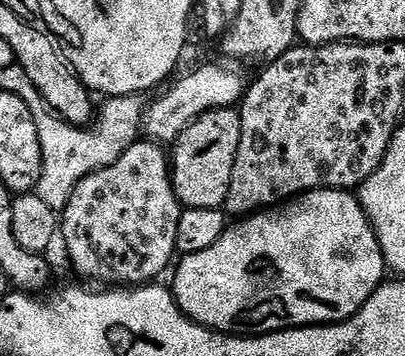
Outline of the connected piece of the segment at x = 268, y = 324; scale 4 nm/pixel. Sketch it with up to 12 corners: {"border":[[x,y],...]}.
{"border":[[307,190],[172,271],[230,336],[345,322],[386,281],[356,193]]}

